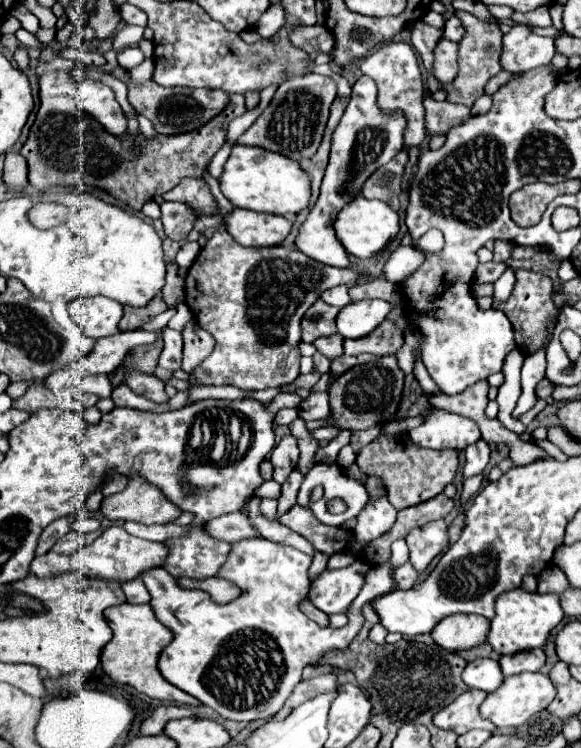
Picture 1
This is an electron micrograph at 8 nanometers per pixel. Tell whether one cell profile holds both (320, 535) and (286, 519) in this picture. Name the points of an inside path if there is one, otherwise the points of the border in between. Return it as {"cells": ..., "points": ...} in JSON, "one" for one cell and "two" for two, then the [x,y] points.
{"cells":"one","points":[[305,523]]}

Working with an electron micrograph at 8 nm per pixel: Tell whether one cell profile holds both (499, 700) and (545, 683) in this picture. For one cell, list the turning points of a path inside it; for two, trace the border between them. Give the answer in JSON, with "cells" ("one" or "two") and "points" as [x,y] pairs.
{"cells":"one","points":[[545,685]]}

